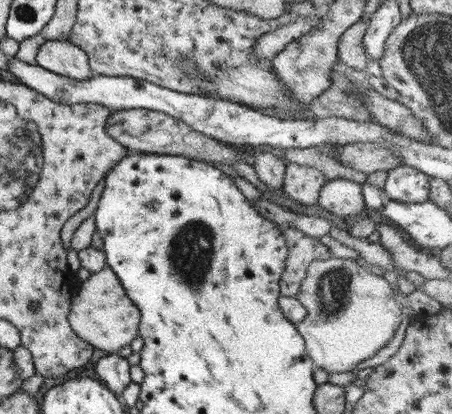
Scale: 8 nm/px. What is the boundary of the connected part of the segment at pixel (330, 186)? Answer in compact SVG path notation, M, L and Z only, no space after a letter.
M331 179L320 188L319 204L337 216L355 219L366 213L362 184L348 179Z

